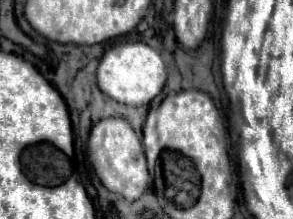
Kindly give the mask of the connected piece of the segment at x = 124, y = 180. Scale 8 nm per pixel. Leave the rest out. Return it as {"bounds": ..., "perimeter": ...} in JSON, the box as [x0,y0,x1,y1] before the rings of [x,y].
{"bounds":[88,117,150,201],"perimeter":[[[108,117],[108,119],[100,119],[92,127],[90,139],[88,139],[88,159],[92,161],[96,175],[100,177],[102,185],[108,191],[118,193],[128,201],[136,201],[138,197],[144,195],[148,187],[148,177],[150,177],[146,167],[146,155],[144,155],[142,141],[138,139],[138,135],[134,133],[134,129],[126,119]]]}

